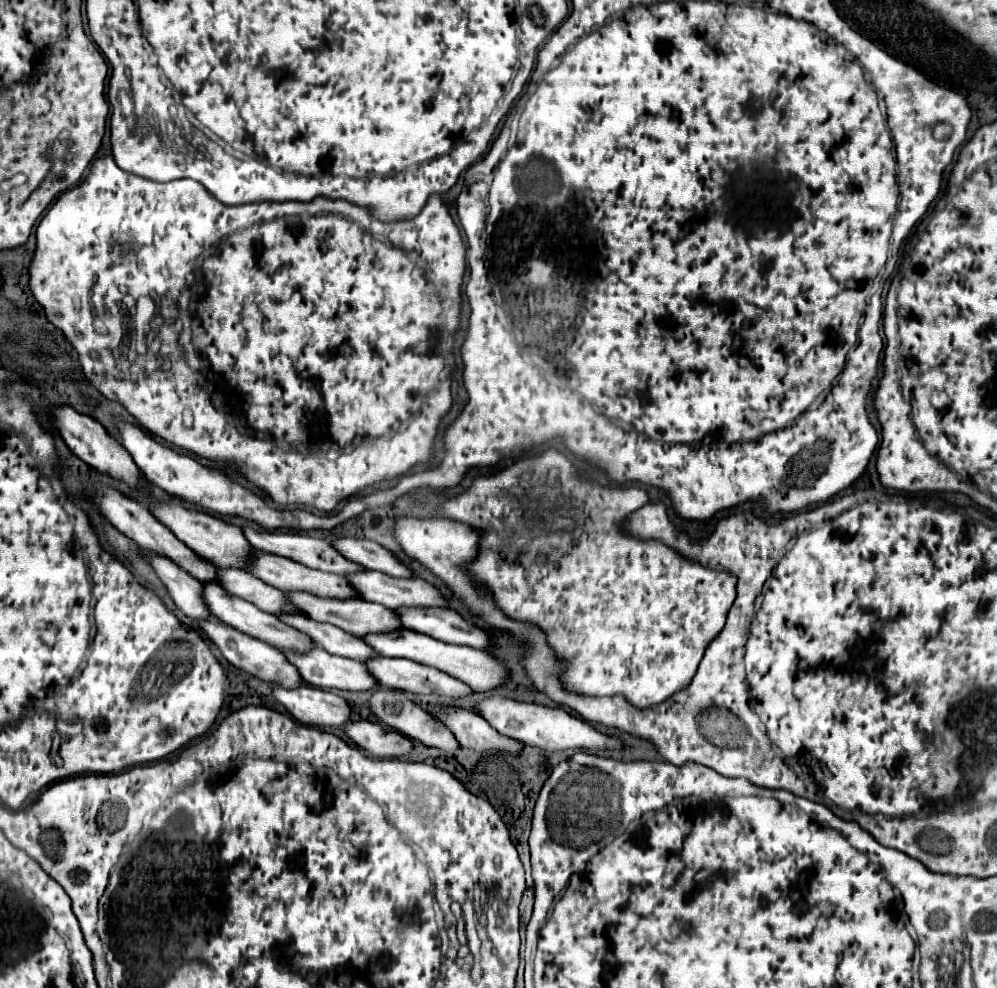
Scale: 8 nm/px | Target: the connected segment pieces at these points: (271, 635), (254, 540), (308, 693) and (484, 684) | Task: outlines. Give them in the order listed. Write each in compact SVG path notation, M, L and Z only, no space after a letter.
M204 583L202 599L204 599L204 603L206 603L206 607L208 607L208 611L210 611L212 617L216 617L218 621L222 621L222 623L226 623L226 625L230 625L230 627L234 627L234 629L250 635L250 637L256 637L260 641L266 641L268 645L274 645L278 649L294 649L296 653L304 653L304 651L308 651L314 645L308 635L304 635L304 633L300 633L300 631L284 625L282 621L278 621L276 615L264 613L258 607L254 607L252 603L248 603L248 601L244 601L240 597L234 597L230 593L226 593L220 585Z
M242 525L242 531L248 539L248 543L260 551L266 551L266 553L272 553L272 555L280 555L280 557L286 557L286 559L292 559L296 563L302 563L306 567L312 567L312 569L320 569L320 571L330 571L330 573L338 573L338 575L344 575L344 573L352 573L352 571L358 571L362 569L360 565L344 559L336 549L332 549L332 545L324 539L314 539L314 537L308 537L308 535L302 535L302 533L284 533L284 531L266 531L266 529L254 529L252 525Z
M270 683L270 689L274 699L282 703L286 711L304 725L338 727L350 717L348 703L330 691L322 691L312 685L286 689L278 683Z
M408 629L390 631L390 633L372 633L372 635L366 635L362 639L372 649L376 649L378 653L382 653L384 657L404 657L404 659L412 659L412 661L422 663L422 665L436 667L436 669L448 673L450 677L460 679L462 683L466 683L468 687L472 687L472 691L478 691L478 693L492 691L492 689L500 687L506 681L504 667L494 657L490 657L486 651L480 651L480 649L442 643L442 641L438 641L434 637L416 633L416 631L408 631Z

